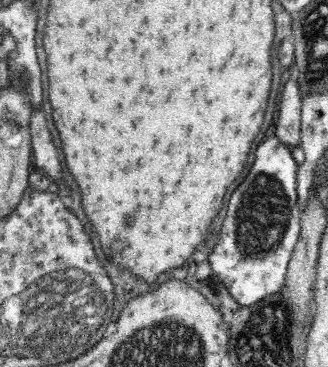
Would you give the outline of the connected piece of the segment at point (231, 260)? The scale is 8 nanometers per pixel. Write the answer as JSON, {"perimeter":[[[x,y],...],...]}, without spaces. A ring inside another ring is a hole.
{"perimeter":[[[271,132],[255,150],[255,163],[245,182],[231,194],[220,238],[208,257],[214,283],[221,283],[241,307],[255,306],[265,298],[273,298],[284,287],[289,261],[300,236],[300,213],[297,207],[297,172],[289,147]]]}

